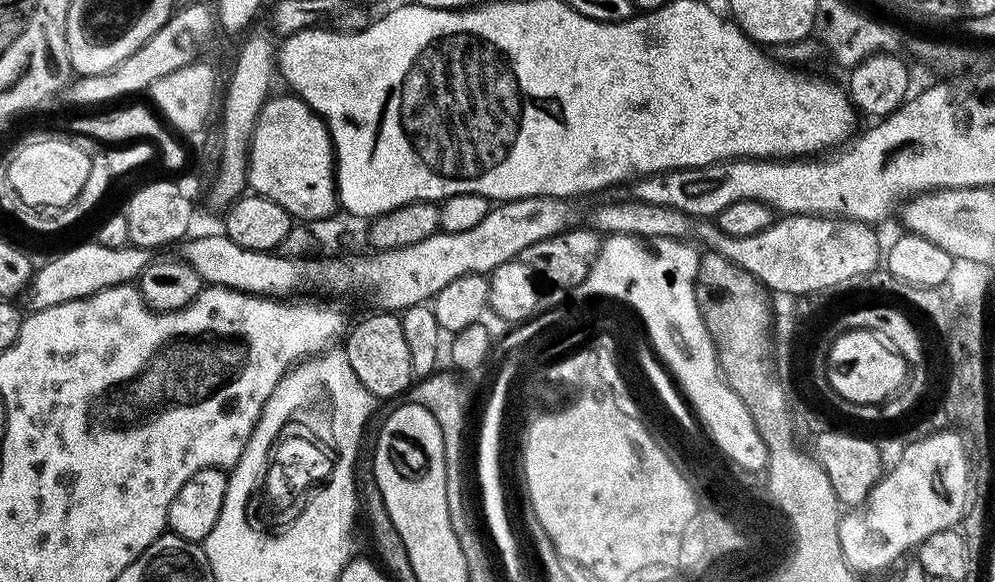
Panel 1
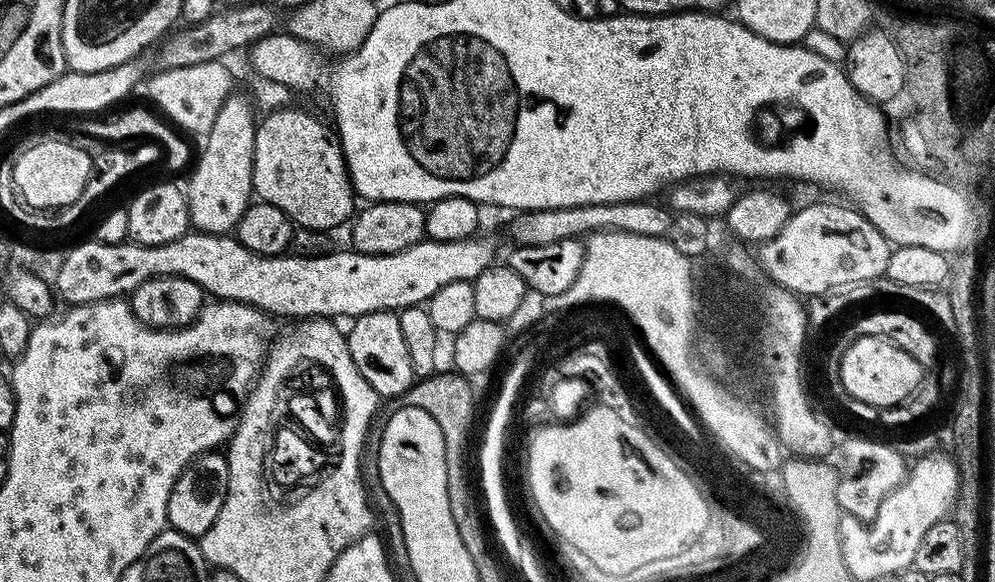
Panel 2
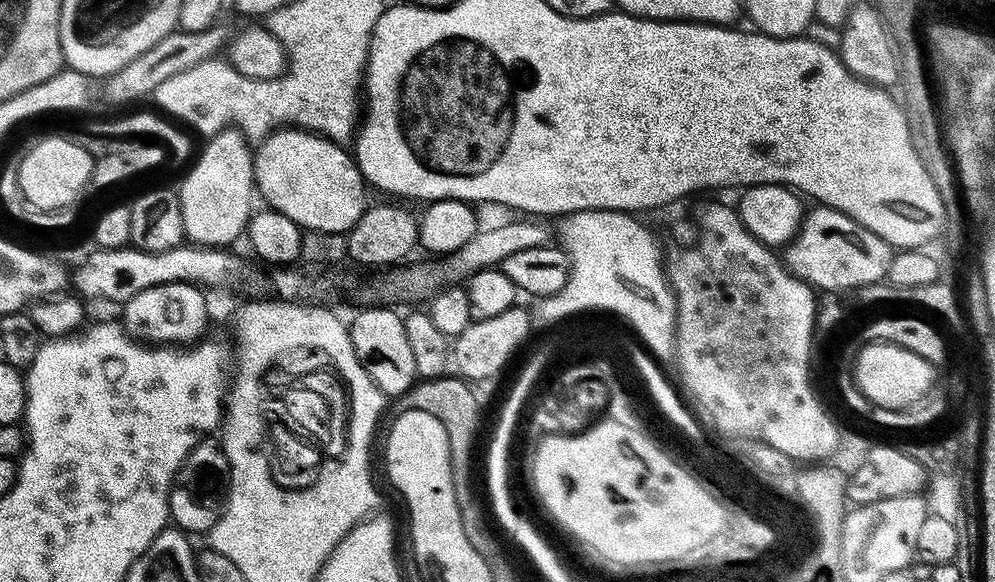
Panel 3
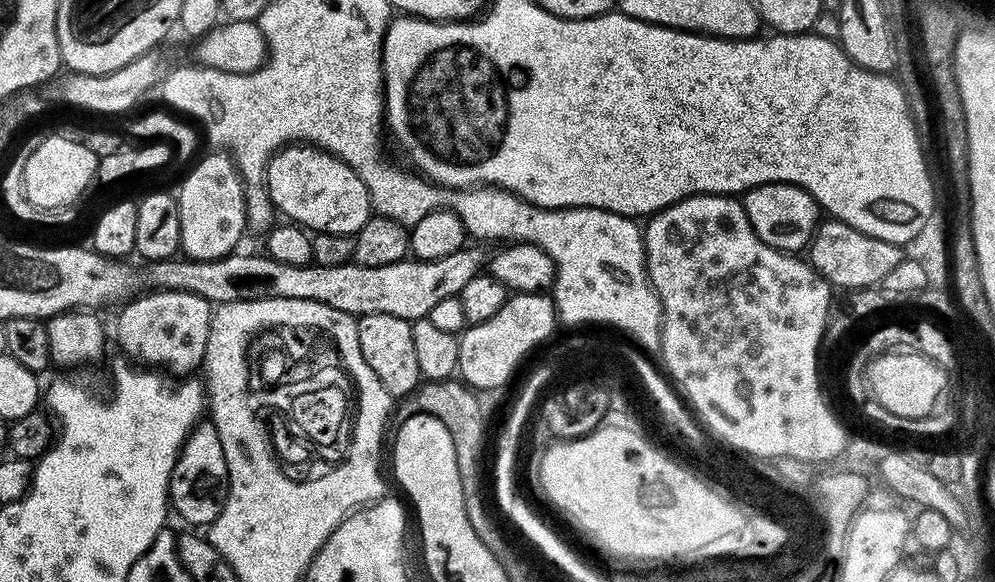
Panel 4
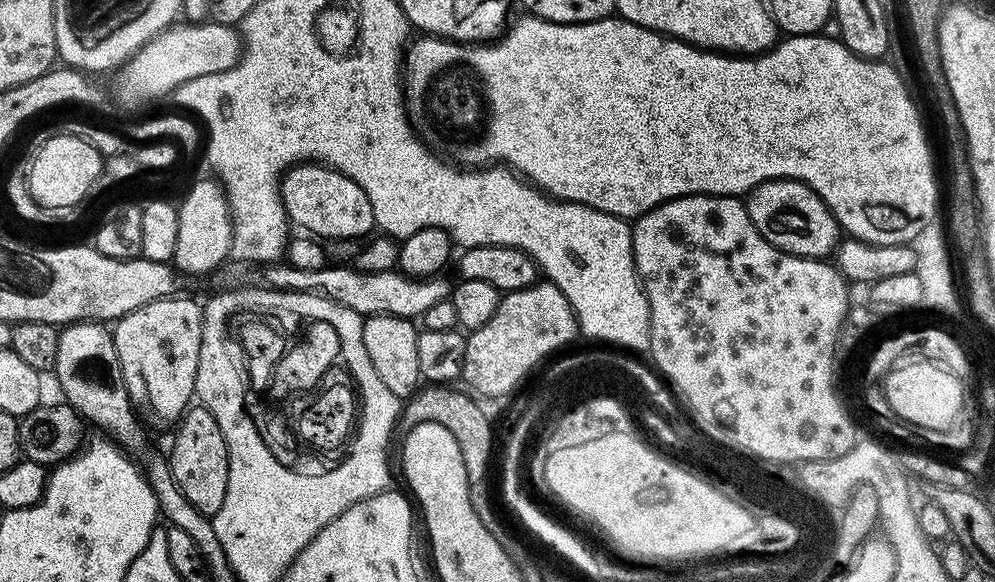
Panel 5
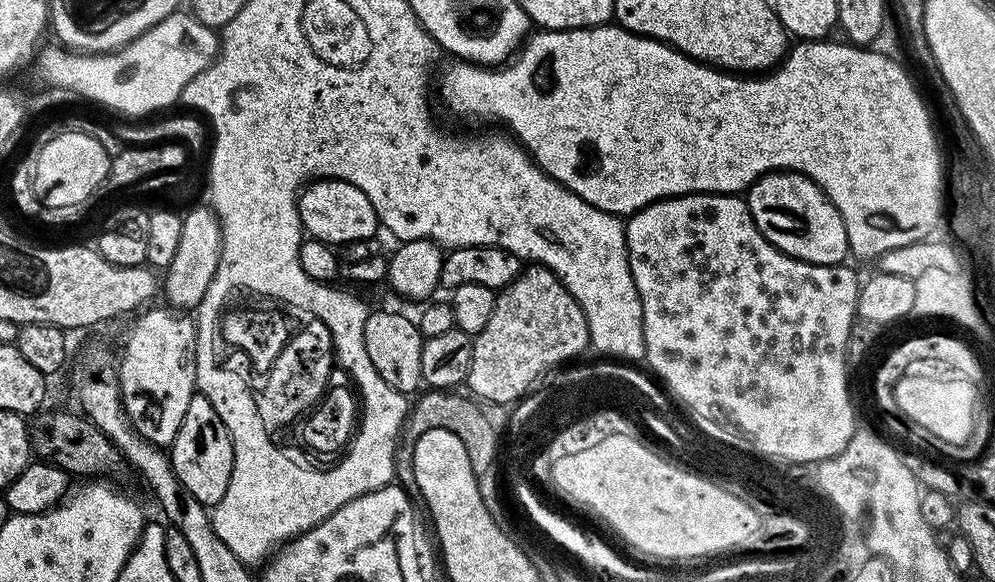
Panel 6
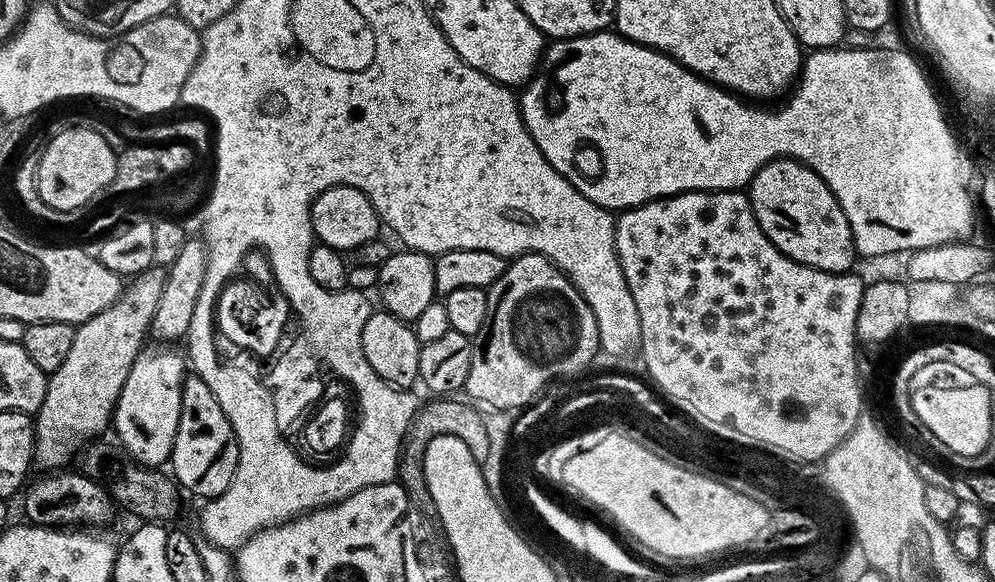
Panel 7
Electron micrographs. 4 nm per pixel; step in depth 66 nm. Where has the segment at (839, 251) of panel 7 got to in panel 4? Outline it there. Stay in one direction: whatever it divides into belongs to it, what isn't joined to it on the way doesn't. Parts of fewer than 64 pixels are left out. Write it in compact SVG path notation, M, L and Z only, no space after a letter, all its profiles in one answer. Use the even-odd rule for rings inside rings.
M760 184L743 193L742 203L758 238L772 248L789 254L809 247L822 220L822 209L816 199L797 184Z

